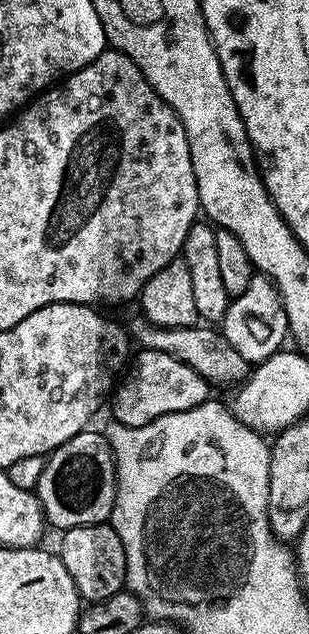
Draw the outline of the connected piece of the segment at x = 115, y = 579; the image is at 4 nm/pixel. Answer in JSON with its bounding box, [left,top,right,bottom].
[58,523,126,604]

